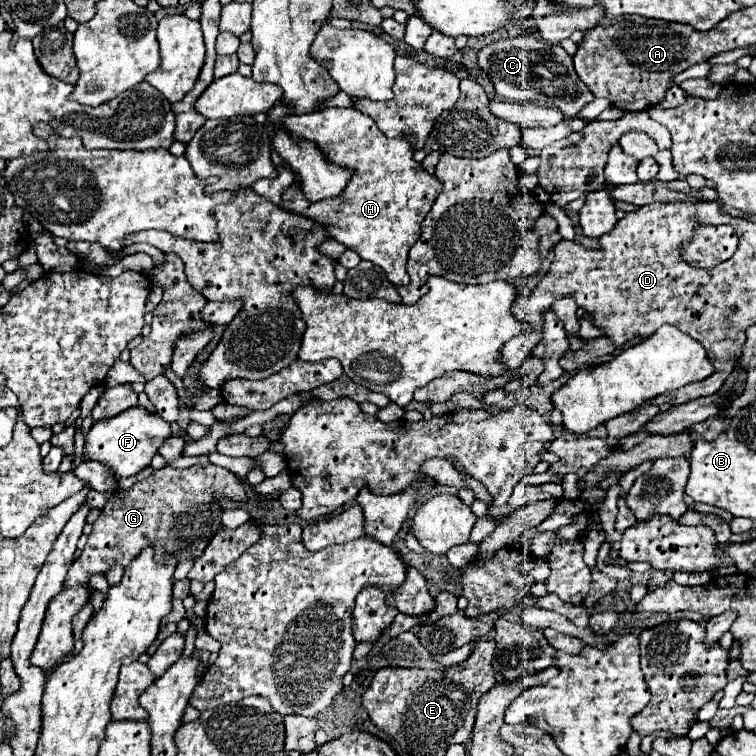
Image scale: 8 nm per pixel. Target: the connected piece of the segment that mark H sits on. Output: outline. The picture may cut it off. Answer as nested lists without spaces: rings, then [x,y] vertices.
[[[325,107],[307,115],[289,115],[283,119],[283,127],[287,127],[293,137],[315,141],[329,161],[355,171],[343,195],[337,199],[309,203],[301,195],[301,189],[291,185],[283,191],[283,207],[327,227],[331,237],[357,251],[361,259],[383,267],[395,287],[409,285],[405,269],[409,249],[419,239],[419,223],[429,213],[433,199],[437,199],[443,187],[441,179],[427,173],[423,165],[415,161],[415,147],[411,139],[385,137],[375,121],[355,107]]]

